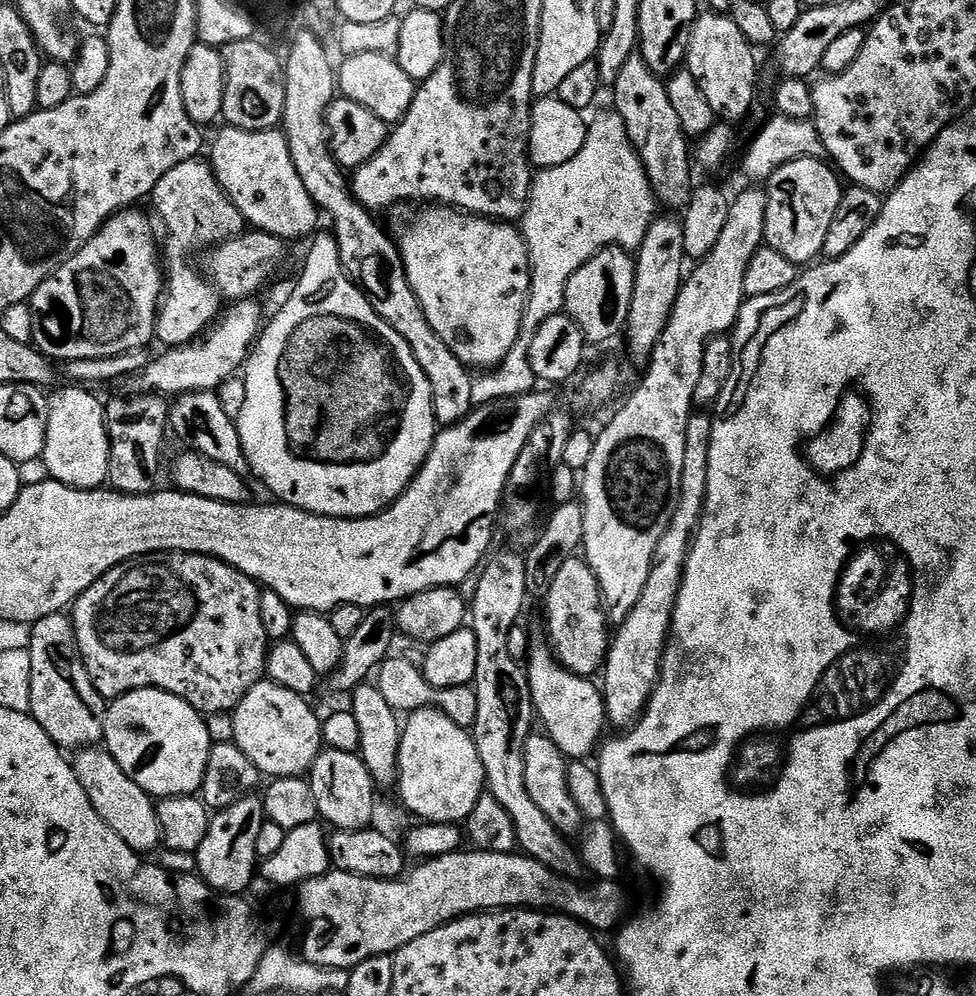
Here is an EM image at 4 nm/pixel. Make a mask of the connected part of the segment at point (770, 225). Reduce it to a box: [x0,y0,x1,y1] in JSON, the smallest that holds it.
[764,158,844,266]

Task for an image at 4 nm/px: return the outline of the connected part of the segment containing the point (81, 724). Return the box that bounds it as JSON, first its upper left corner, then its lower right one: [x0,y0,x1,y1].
[30,615,105,750]

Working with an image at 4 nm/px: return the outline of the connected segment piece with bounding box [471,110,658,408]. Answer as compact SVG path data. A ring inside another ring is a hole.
M615 110L602 113L596 121L588 124L581 150L568 162L539 169L533 175L532 193L528 196L528 208L522 217L524 241L532 267L528 304L524 308L518 341L506 358L492 371L473 379L473 407L490 404L497 399L523 396L537 387L538 381L528 360L530 345L538 326L542 326L546 318L564 312L568 279L604 248L640 248L642 238L646 238L646 230L650 230L657 215L656 195L626 134L626 126Z

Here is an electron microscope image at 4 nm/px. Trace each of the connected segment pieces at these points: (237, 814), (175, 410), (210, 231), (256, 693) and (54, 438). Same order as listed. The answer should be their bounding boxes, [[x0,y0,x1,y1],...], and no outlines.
[[194,795,266,895],[170,392,250,477],[150,160,246,348],[231,682,322,778],[43,386,108,488]]

